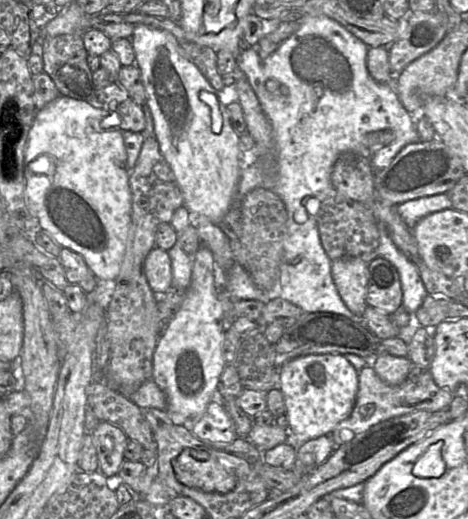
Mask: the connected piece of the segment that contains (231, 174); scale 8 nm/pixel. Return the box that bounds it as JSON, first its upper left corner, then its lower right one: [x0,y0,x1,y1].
[130,24,241,221]

